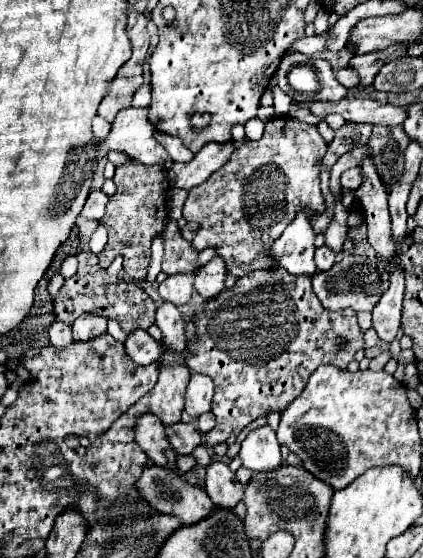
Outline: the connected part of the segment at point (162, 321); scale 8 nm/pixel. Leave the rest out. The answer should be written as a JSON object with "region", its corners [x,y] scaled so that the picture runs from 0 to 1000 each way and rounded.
{"region":[[[383,541],[383,548],[369,552],[369,584],[383,591],[383,613],[397,624],[430,627],[435,624],[435,584],[430,563],[421,548],[402,541]]]}

